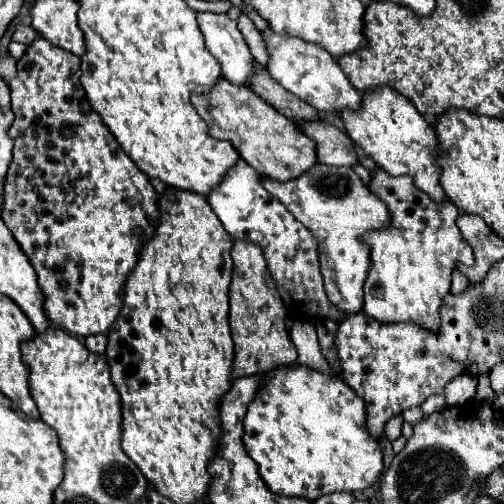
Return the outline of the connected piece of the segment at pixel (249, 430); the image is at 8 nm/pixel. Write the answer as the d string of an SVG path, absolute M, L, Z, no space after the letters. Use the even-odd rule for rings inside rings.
M301 364L275 368L267 374L265 384L257 392L257 400L253 400L247 410L243 428L245 450L257 462L263 482L275 494L317 500L333 492L363 492L377 484L383 472L383 446L379 438L371 436L367 430L363 400L355 396L341 378L329 378Z

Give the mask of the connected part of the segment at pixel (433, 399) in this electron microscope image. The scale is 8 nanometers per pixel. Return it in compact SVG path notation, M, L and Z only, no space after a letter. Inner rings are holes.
M435 394L435 396L429 396L423 404L421 404L421 410L423 414L431 414L431 412L439 412L445 408L445 400L441 394Z

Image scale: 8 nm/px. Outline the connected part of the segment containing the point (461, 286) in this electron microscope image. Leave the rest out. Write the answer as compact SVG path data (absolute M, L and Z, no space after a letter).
M455 270L455 276L453 276L453 294L459 296L459 294L463 294L469 286L471 286L471 282L467 280L467 276L463 276L459 270Z

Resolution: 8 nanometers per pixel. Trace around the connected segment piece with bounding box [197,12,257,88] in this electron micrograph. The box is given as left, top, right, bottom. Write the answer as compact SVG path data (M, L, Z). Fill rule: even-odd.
M199 12L197 22L209 52L213 52L213 56L221 62L225 80L235 86L251 88L251 76L255 74L257 60L239 32L237 20L231 20L227 14Z

